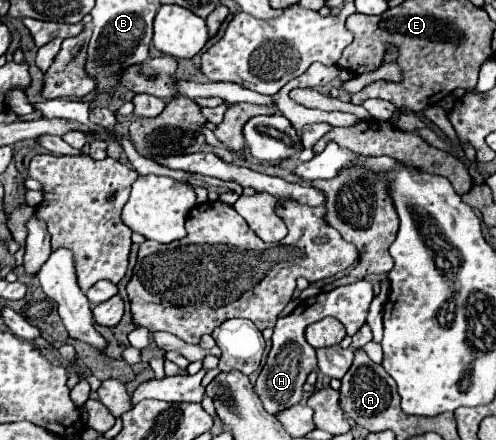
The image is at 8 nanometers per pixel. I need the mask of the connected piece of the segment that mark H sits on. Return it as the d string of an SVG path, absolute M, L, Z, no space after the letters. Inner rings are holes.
M359 280L359 282L347 284L347 286L339 286L331 292L321 292L315 298L301 302L289 316L277 320L277 324L273 328L273 348L257 378L257 384L255 384L255 392L259 394L263 408L269 414L275 414L287 406L297 404L301 400L301 392L303 392L307 374L317 368L315 348L311 348L309 342L305 342L305 328L321 318L333 316L347 328L347 334L353 336L367 322L371 300L373 300L371 284L367 280Z

